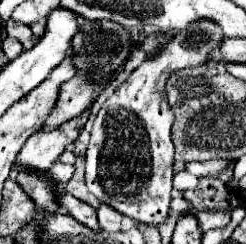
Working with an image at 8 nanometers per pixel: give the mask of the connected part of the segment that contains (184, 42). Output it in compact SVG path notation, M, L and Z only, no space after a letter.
M197 20L197 24L189 24L189 28L173 34L161 52L153 52L137 70L129 74L129 78L103 102L101 110L95 116L91 140L87 146L87 166L85 166L85 184L87 188L97 188L97 198L119 210L121 214L133 218L141 224L159 226L167 218L169 202L171 202L171 178L173 178L173 142L171 142L171 124L173 110L167 102L165 82L173 72L183 68L193 68L197 64L205 64L211 60L211 54L221 44L223 32L219 24L213 20Z

